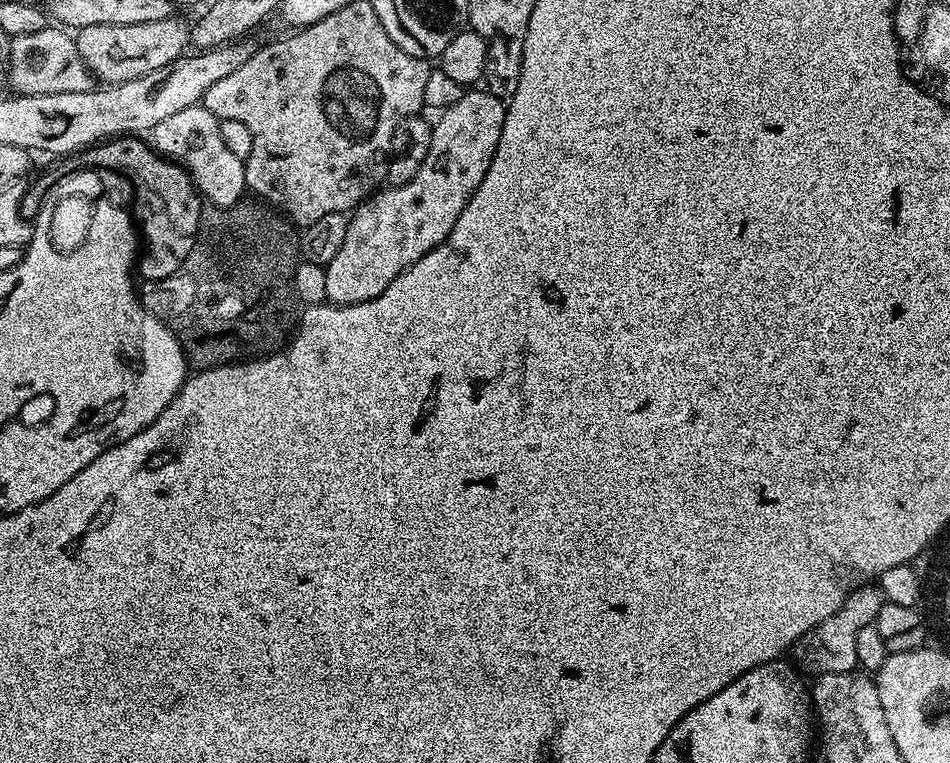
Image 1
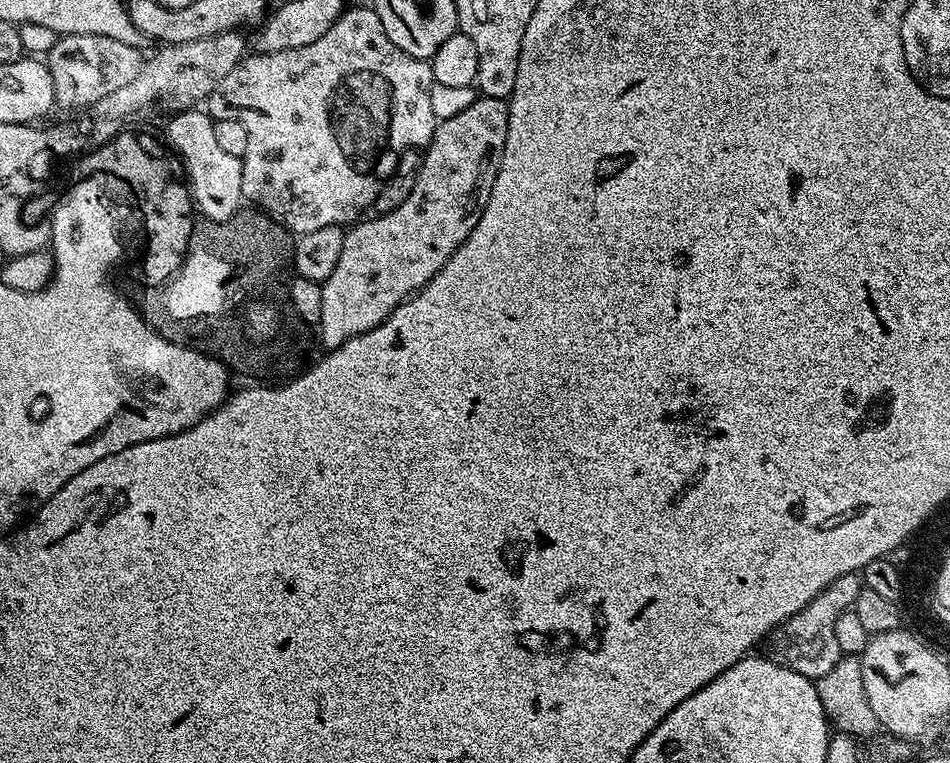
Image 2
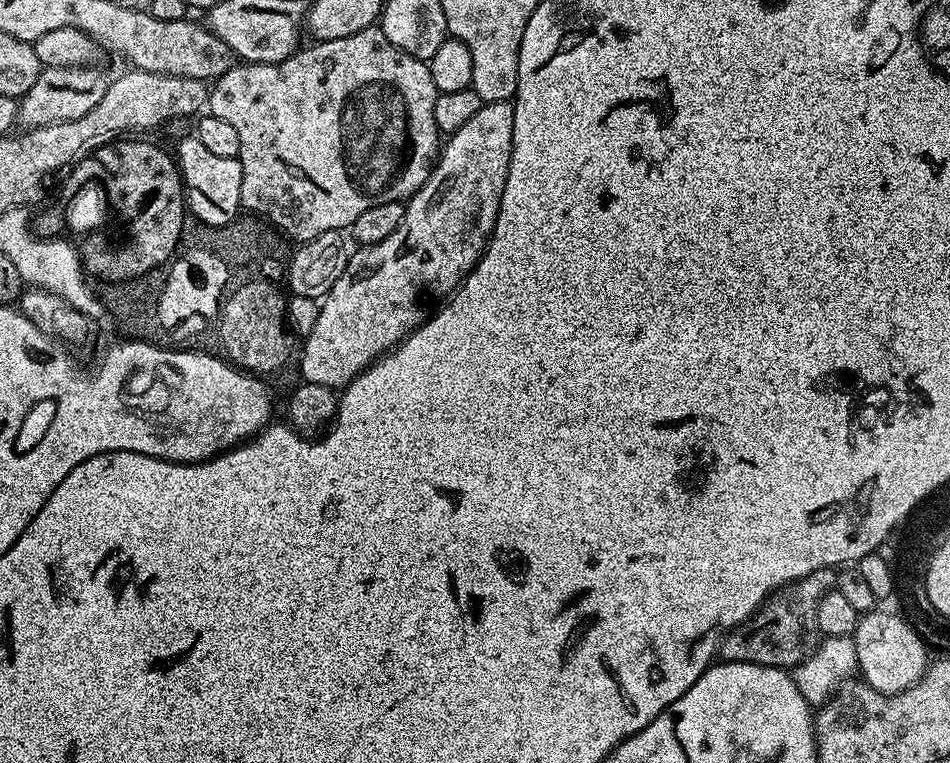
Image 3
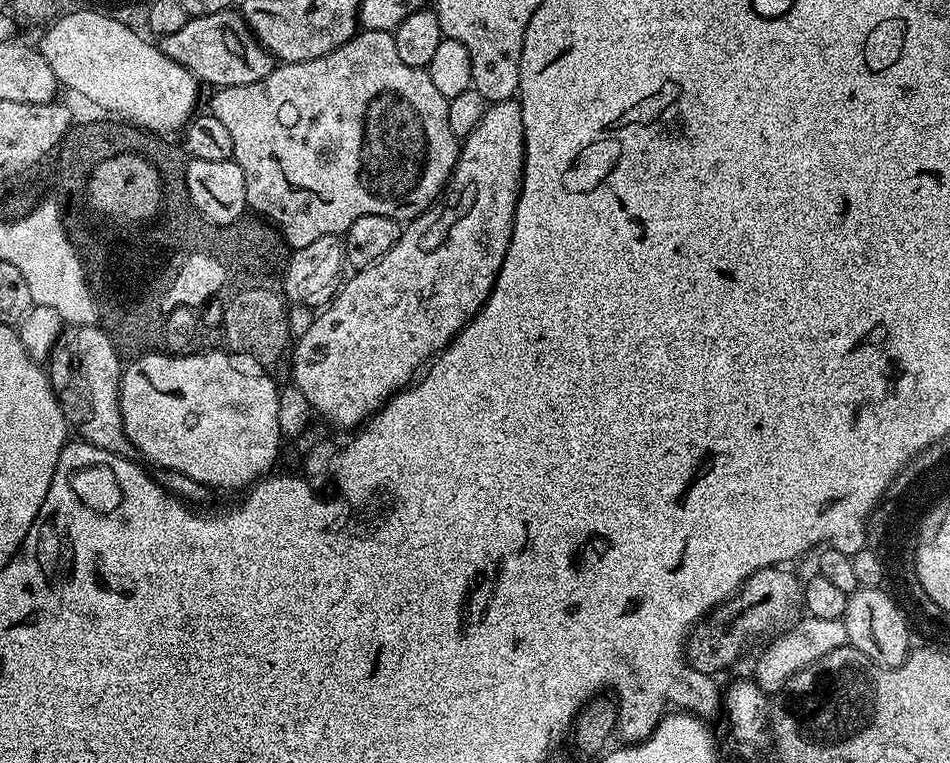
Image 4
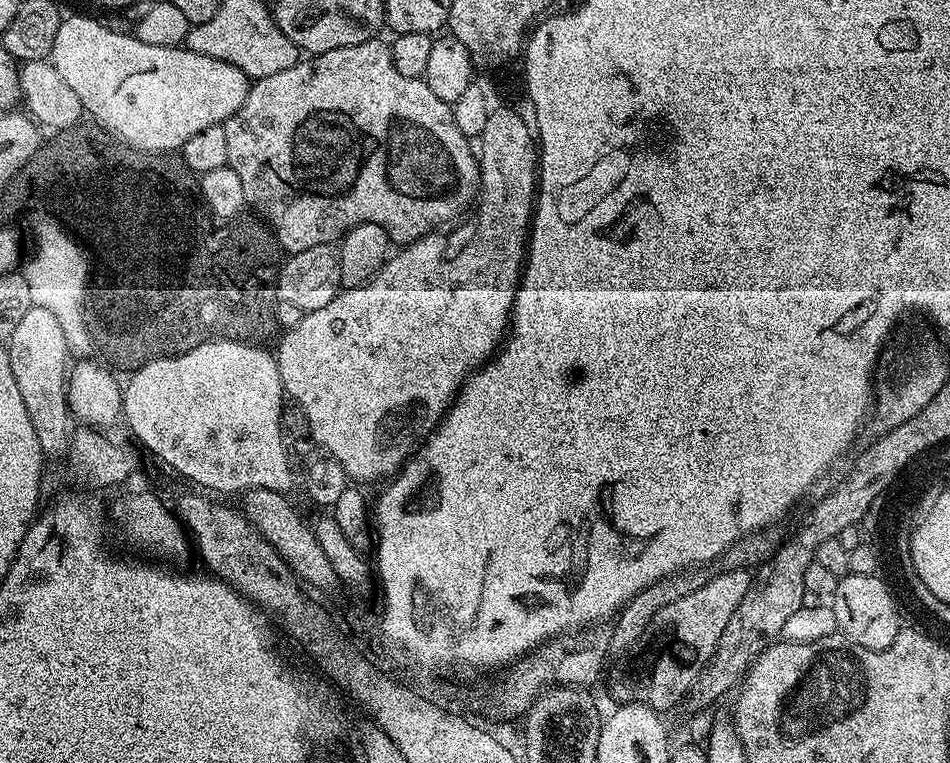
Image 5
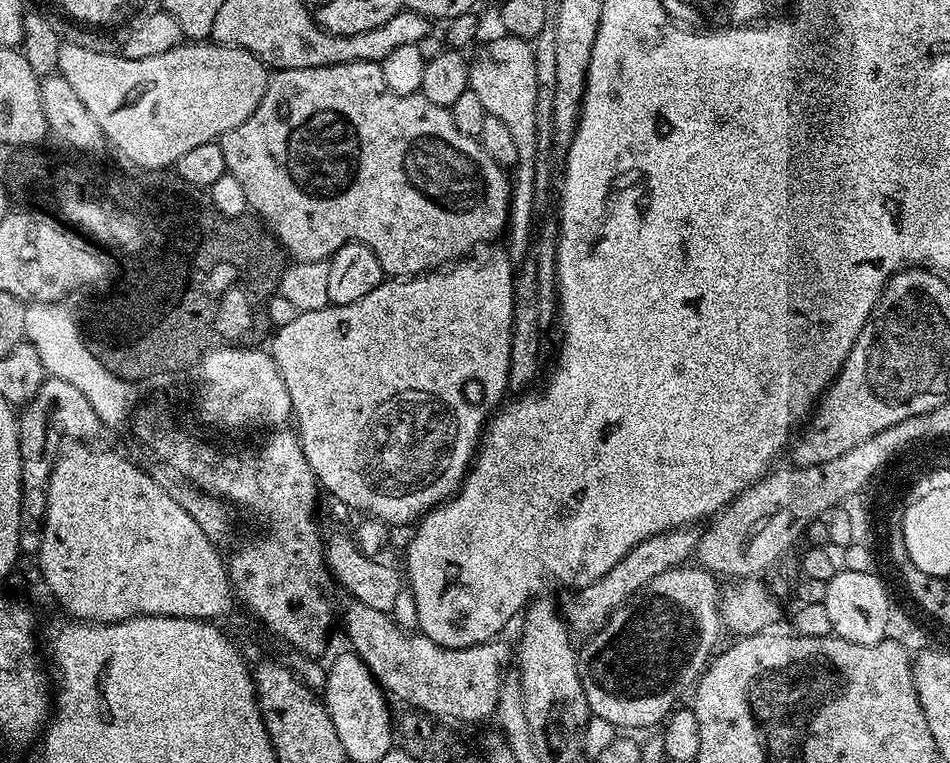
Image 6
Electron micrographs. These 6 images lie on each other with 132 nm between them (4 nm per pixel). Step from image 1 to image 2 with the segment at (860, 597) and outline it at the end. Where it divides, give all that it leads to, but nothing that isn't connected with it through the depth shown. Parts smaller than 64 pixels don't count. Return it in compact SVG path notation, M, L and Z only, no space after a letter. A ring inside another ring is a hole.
M857 573L842 574L842 578L834 578L826 590L822 590L798 614L786 618L775 630L768 633L767 659L773 660L778 666L786 666L786 670L794 670L794 674L802 674L807 680L817 682L833 670L842 657L838 646L838 637L834 634L834 625L838 618L851 609L858 598L862 587L862 580Z

